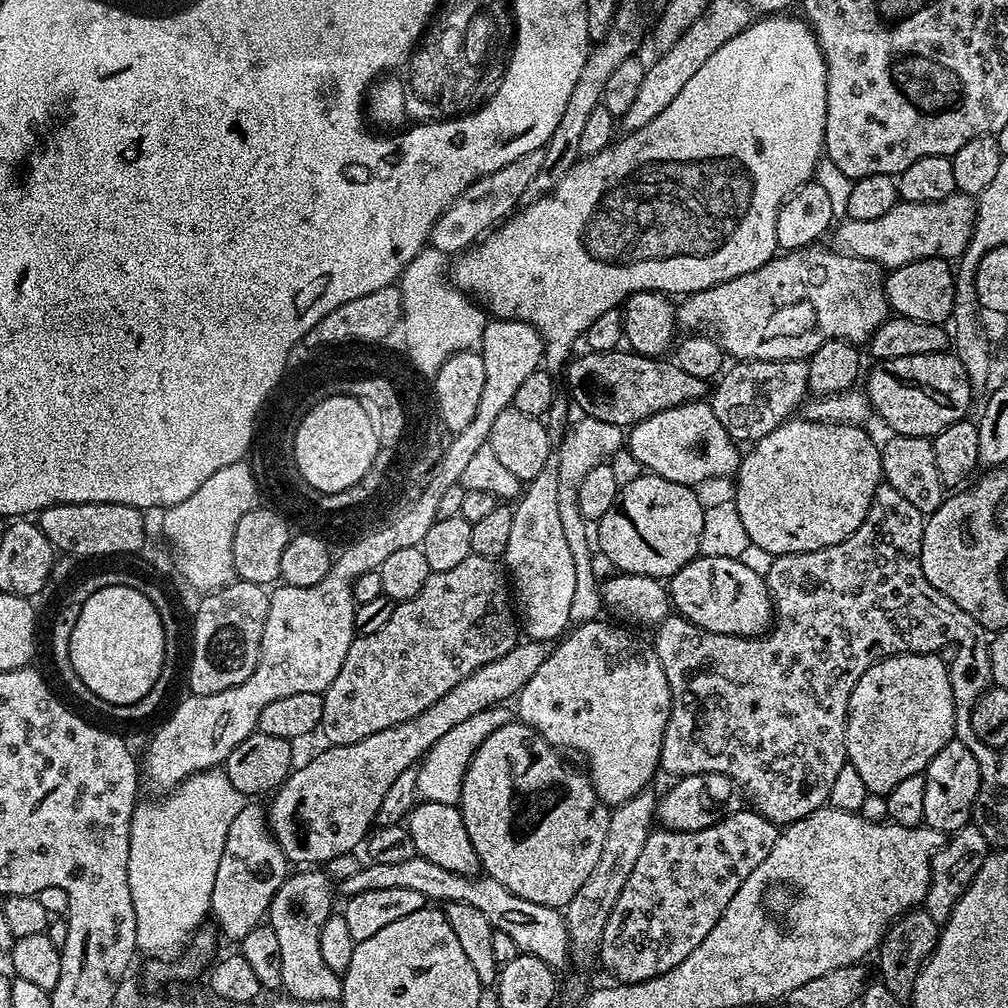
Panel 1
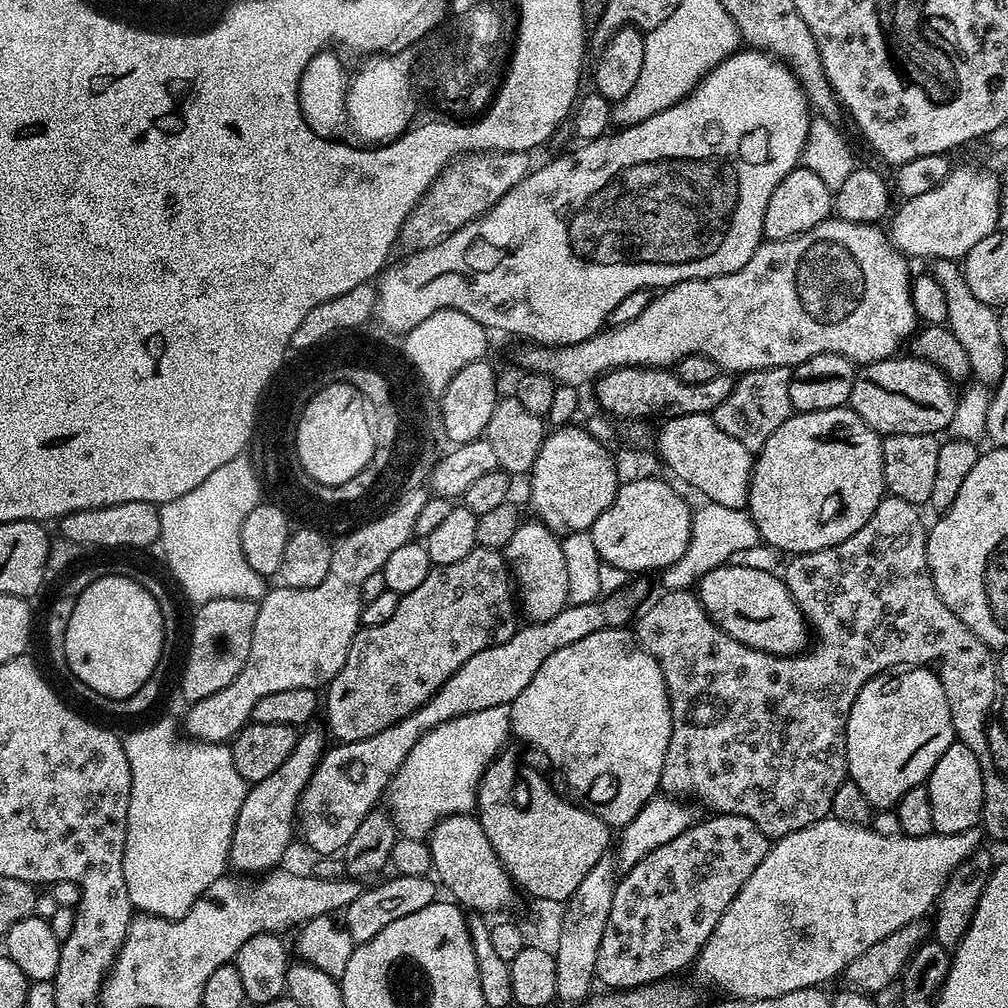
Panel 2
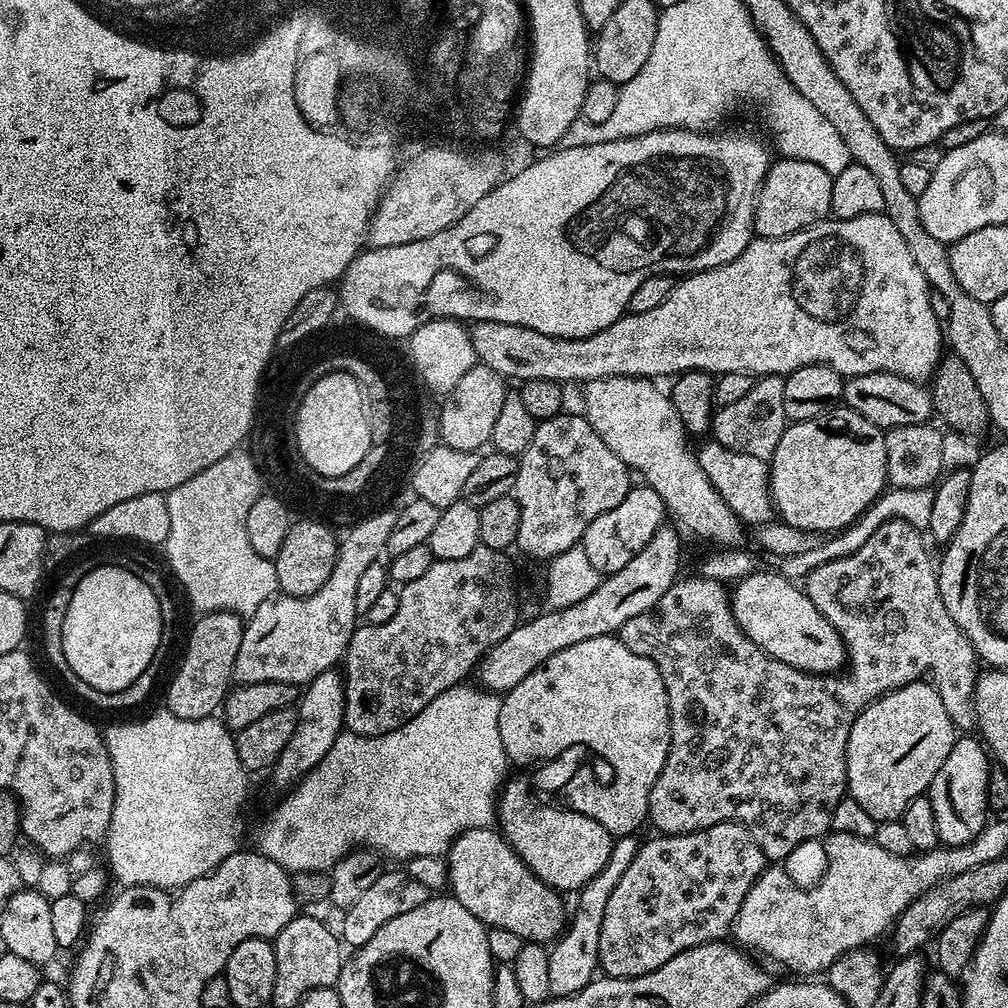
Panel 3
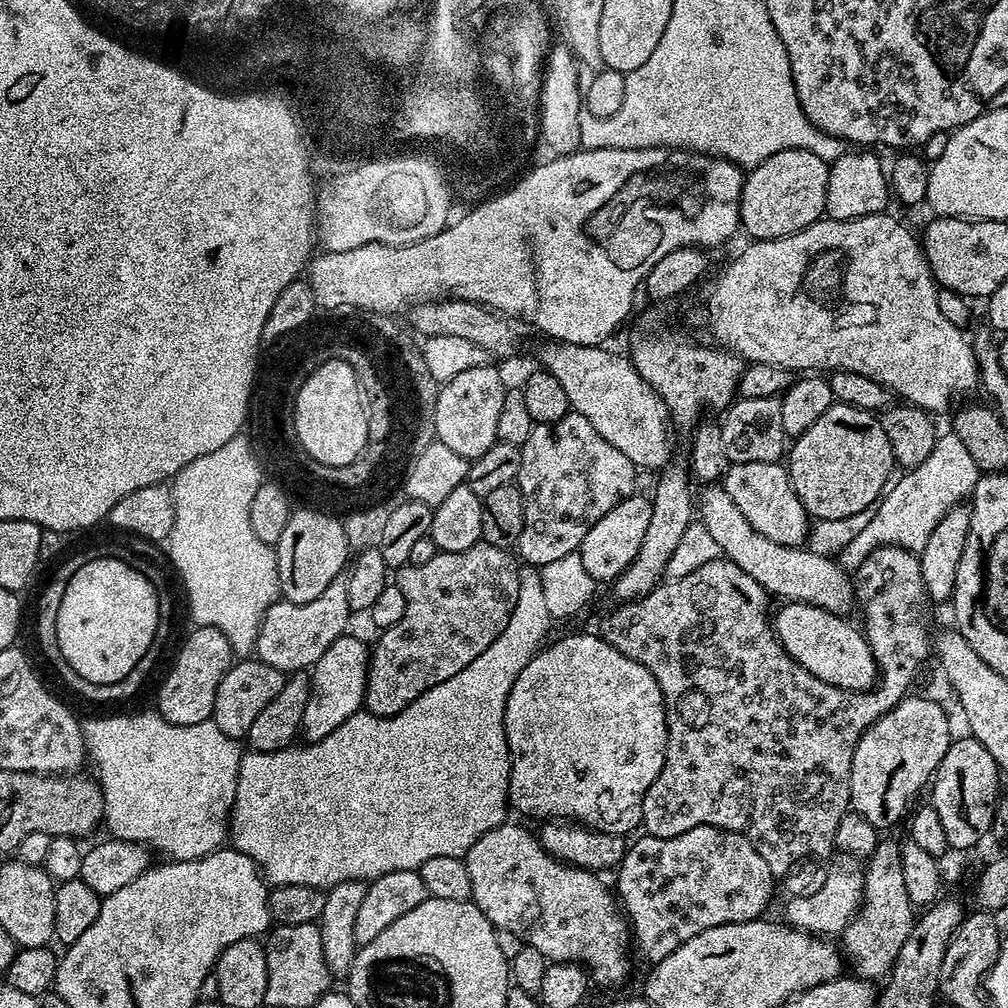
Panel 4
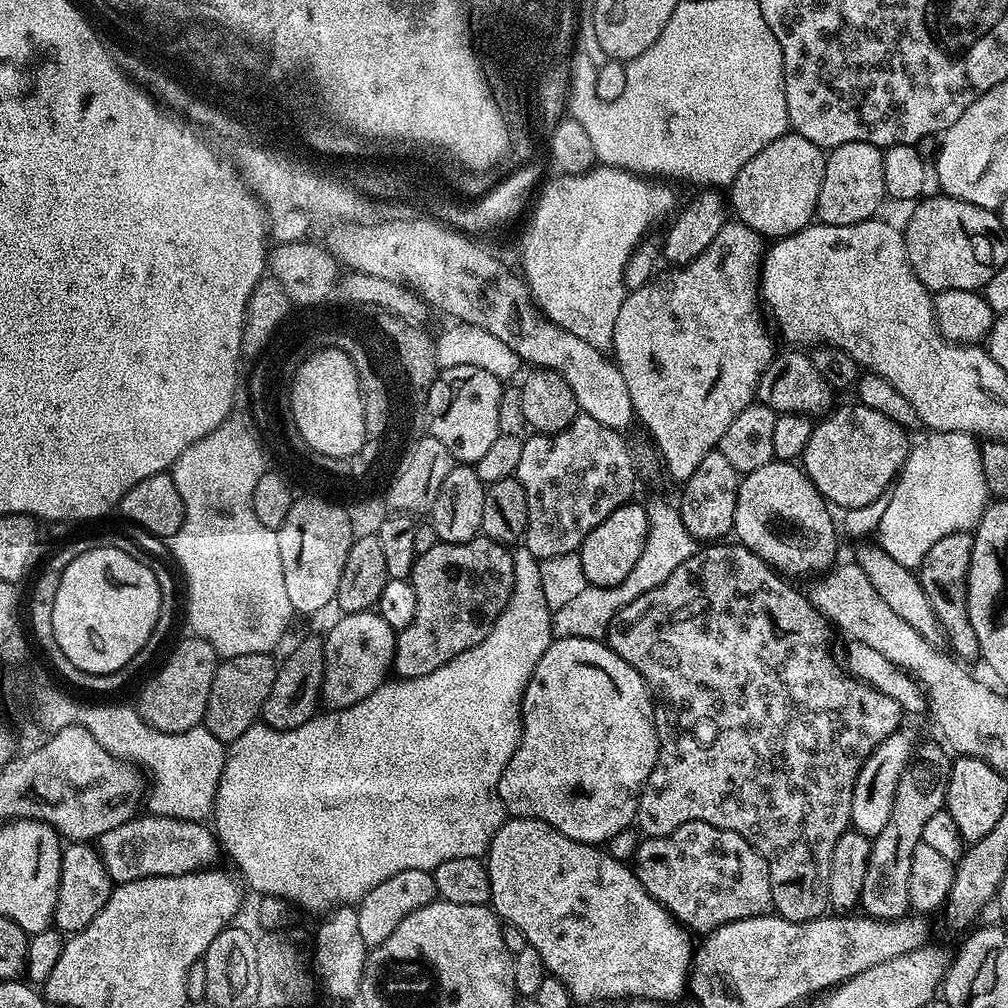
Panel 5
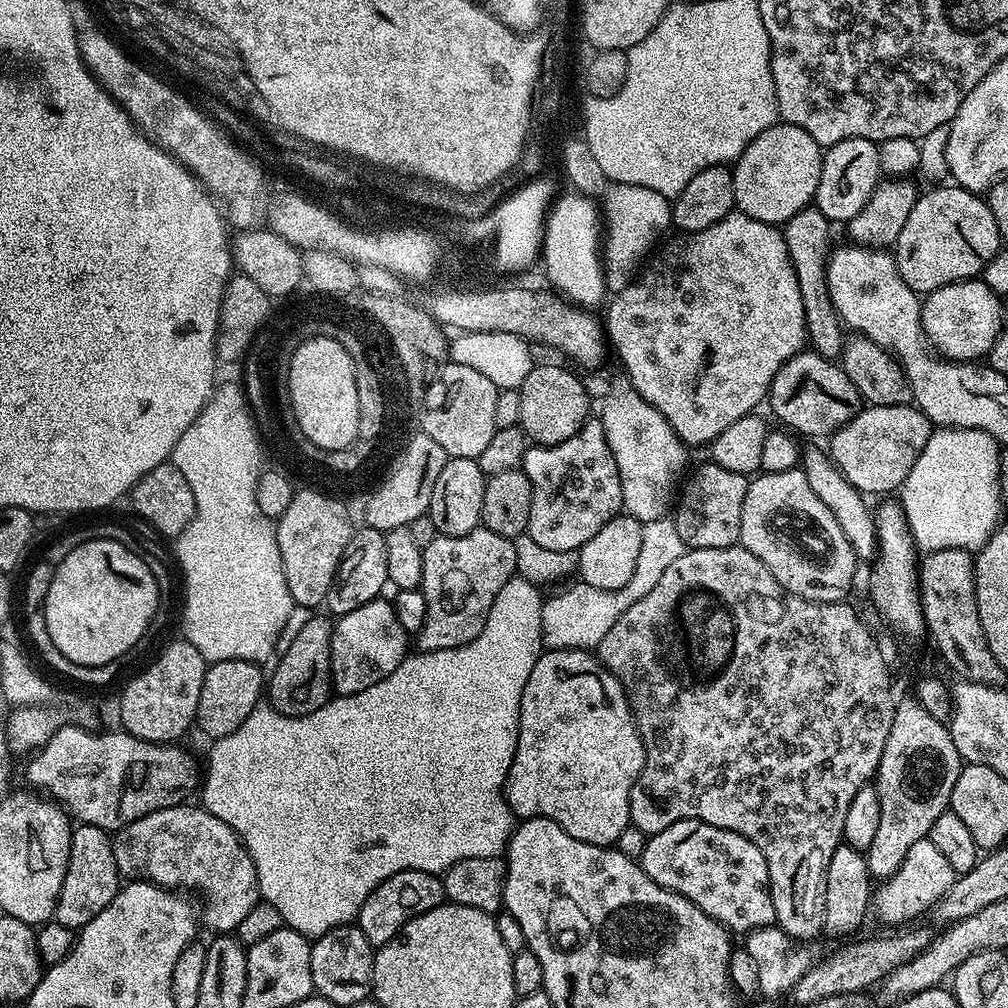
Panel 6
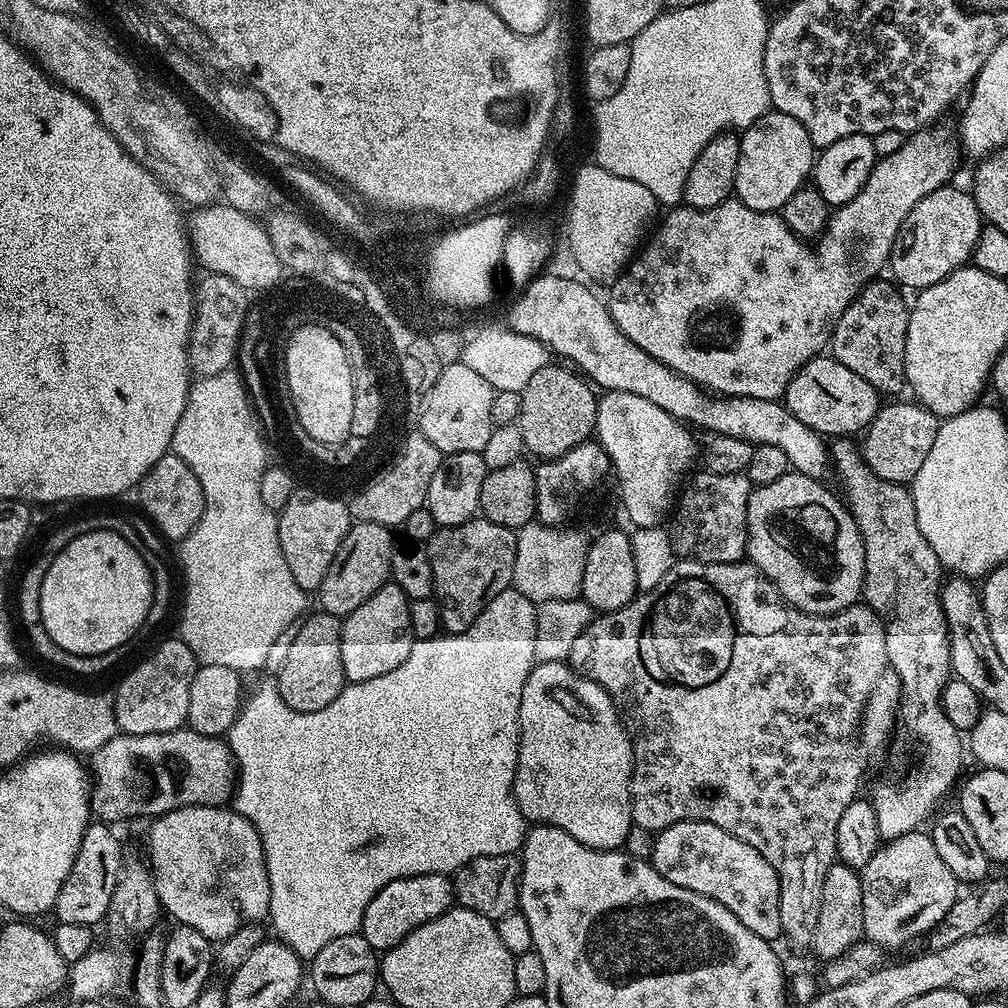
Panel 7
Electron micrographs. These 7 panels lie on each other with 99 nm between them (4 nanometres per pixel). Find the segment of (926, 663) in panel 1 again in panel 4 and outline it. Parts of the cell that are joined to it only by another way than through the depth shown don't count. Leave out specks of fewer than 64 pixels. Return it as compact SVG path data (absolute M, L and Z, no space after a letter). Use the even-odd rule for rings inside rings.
M912 696L900 701L884 716L879 716L862 734L858 746L854 750L854 758L850 766L850 801L851 807L866 822L870 822L877 830L885 830L900 819L913 807L912 799L920 787L927 785L935 777L936 767L942 762L946 750L954 739L952 728L948 725L948 716L940 704L927 700L924 696Z

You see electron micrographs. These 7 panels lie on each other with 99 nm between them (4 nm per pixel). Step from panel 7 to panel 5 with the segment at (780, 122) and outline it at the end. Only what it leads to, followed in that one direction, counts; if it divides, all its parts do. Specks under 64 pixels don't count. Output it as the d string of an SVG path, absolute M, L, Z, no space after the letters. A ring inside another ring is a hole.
M791 130L782 138L776 138L774 142L770 142L770 146L766 146L766 150L758 150L758 154L754 154L754 158L750 158L750 162L746 162L742 170L738 170L738 178L734 178L734 182L730 185L732 192L730 208L735 219L741 224L750 226L750 230L765 238L793 236L795 232L807 228L813 223L816 215L818 194L822 190L825 159L825 149L814 146L810 138L802 138Z

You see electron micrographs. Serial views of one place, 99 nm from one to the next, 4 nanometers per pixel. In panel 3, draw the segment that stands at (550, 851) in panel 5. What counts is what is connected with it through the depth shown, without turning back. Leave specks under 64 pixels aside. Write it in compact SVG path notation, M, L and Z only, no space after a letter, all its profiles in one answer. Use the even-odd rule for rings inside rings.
M495 827L466 830L448 847L446 859L451 895L462 902L462 906L466 906L466 910L470 910L470 914L474 914L474 918L481 920L485 926L514 930L514 934L518 934L526 942L552 942L563 933L566 912L564 916L561 893L539 880Z

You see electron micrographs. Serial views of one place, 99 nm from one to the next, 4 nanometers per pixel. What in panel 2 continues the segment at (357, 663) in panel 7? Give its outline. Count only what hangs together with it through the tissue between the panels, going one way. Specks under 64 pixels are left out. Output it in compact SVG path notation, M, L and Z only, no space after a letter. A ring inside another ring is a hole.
M305 727L297 735L294 750L290 750L290 758L286 758L286 762L282 762L282 766L278 766L278 770L274 770L270 778L262 778L262 782L249 787L242 802L242 810L238 810L230 842L228 868L233 873L263 874L273 871L279 865L276 863L287 854L288 843L291 842L292 836L294 840L294 825L298 820L300 795L302 790L306 790L318 762L326 751L325 733L323 731L320 733L318 729L312 727Z

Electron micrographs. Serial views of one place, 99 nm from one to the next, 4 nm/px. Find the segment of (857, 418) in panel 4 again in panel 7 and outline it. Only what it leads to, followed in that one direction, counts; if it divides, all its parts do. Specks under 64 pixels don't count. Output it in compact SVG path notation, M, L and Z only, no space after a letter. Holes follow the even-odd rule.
M896 402L885 403L872 425L864 429L862 455L866 466L870 466L870 470L878 478L908 486L918 474L918 470L922 470L922 462L926 462L926 454L930 454L930 446L934 446L934 438L938 438L942 420L918 402L892 403Z

